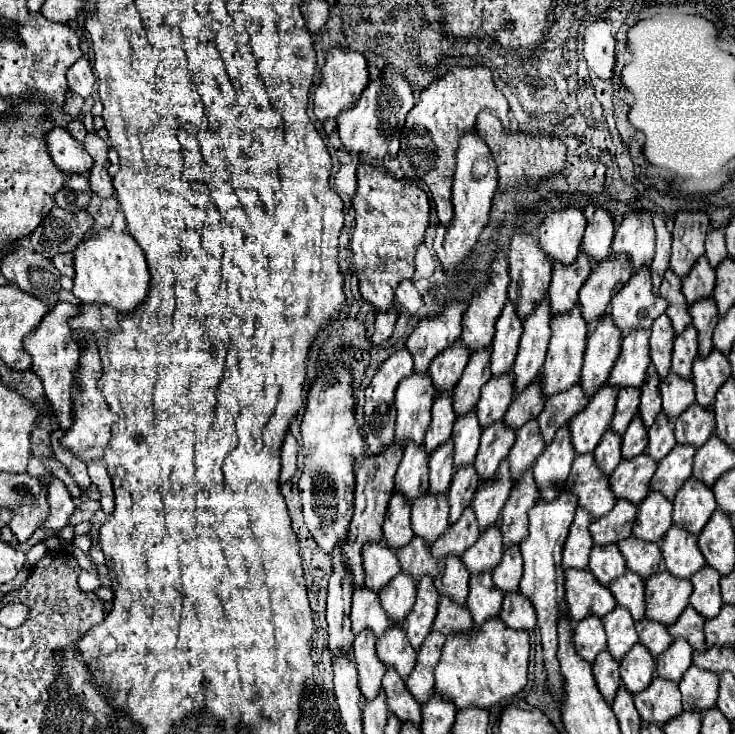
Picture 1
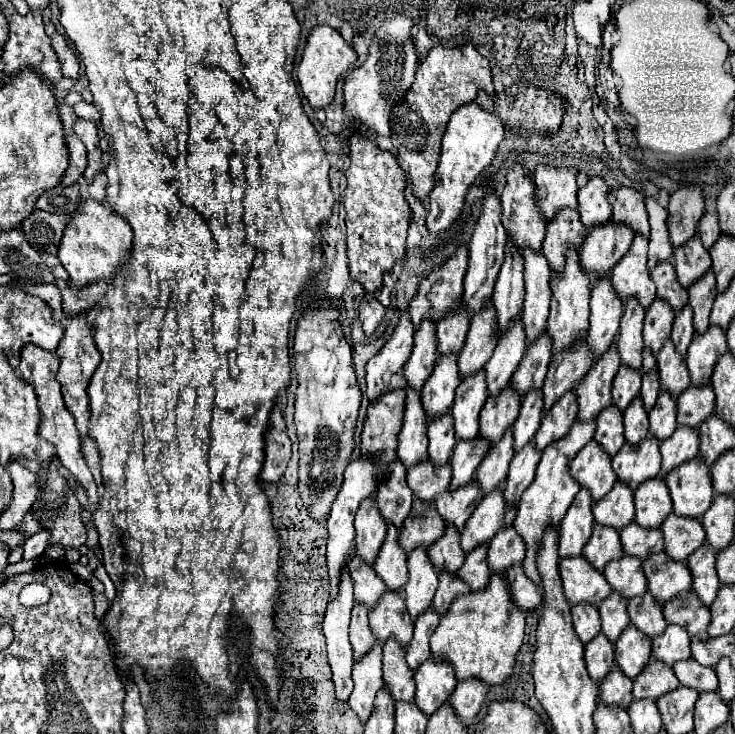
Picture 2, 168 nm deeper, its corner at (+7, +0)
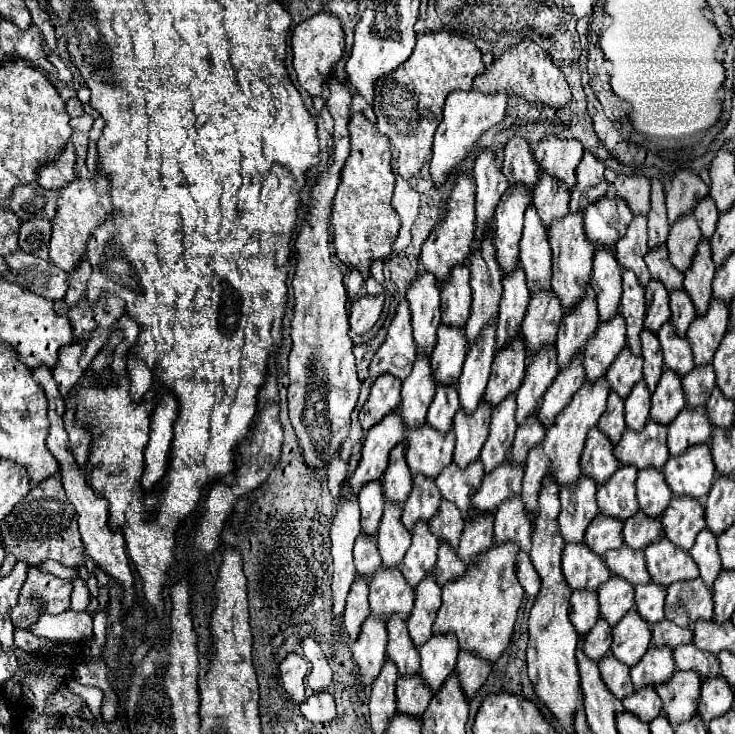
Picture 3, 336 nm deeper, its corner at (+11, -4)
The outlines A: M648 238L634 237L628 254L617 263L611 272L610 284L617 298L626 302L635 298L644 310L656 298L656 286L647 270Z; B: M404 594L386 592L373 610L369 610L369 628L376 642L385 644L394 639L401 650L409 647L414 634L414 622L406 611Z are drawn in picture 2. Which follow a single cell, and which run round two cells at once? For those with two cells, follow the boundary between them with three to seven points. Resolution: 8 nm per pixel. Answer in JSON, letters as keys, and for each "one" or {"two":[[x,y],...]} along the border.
{"A":"one","B":"one"}

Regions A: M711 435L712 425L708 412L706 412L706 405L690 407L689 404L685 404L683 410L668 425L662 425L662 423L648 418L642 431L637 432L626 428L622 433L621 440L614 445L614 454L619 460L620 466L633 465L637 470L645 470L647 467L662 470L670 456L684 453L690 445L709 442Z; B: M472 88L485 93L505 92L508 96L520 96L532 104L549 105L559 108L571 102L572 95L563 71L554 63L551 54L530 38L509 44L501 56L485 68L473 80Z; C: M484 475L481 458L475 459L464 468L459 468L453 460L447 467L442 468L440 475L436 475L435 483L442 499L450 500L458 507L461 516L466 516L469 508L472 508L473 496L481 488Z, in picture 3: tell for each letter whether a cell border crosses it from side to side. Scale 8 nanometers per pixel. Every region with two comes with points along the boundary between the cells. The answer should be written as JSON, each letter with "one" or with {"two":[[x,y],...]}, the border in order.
{"A":{"two":[[668,425],[666,444],[670,455]]},"B":"one","C":"one"}

